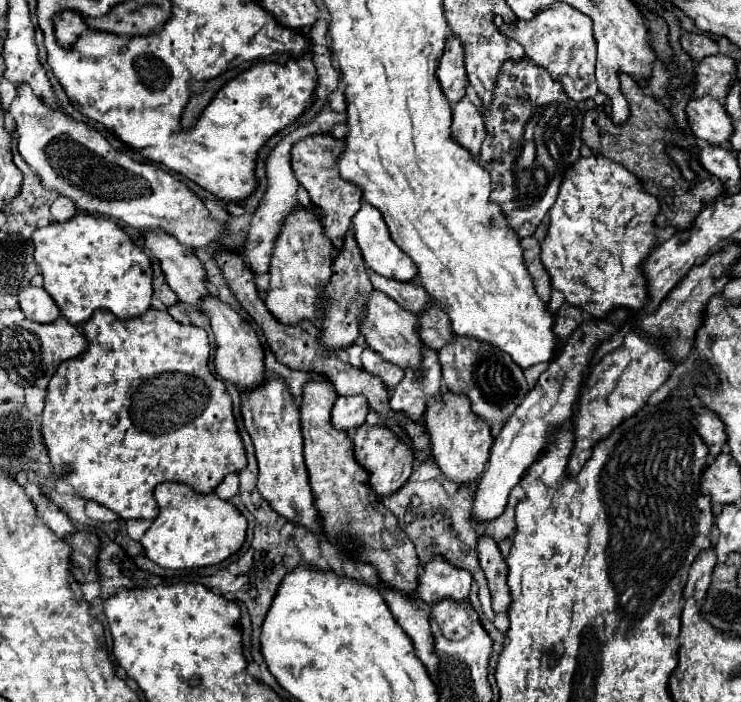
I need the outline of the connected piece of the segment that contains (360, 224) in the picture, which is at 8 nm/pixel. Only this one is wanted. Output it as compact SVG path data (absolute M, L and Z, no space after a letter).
M362 203L360 211L352 217L352 227L354 227L354 237L356 237L356 243L360 247L360 253L362 253L364 261L366 261L366 265L370 269L374 269L382 277L396 279L396 281L410 281L410 279L416 277L416 265L392 241L390 231L388 231L388 227L386 227L380 211L376 211L376 207L372 207L368 203Z

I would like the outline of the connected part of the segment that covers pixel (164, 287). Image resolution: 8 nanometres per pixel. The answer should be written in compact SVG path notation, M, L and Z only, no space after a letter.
M154 269L154 297L160 299L164 305L172 305L172 303L178 301L176 293L168 287L164 273L160 269Z

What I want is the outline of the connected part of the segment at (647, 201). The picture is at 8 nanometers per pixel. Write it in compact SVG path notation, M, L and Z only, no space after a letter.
M604 155L580 157L568 167L556 203L548 213L548 235L542 241L542 263L550 273L552 285L564 293L570 305L576 305L596 319L604 319L616 307L642 309L648 301L646 281L640 265L654 247L654 217L660 211L658 199L642 189L642 183L618 163L604 159Z

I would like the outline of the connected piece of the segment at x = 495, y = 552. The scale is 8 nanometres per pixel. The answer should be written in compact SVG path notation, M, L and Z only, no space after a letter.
M482 535L478 539L476 551L478 551L480 567L488 579L488 587L492 593L492 609L494 609L494 613L506 611L510 605L510 591L506 585L506 575L508 575L506 561L504 561L496 541L488 535Z

